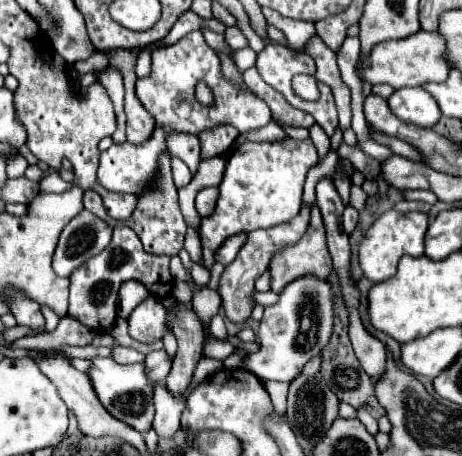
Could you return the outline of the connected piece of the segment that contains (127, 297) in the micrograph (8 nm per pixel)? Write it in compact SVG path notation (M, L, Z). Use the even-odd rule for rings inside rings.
M134 281L124 283L124 285L120 287L120 311L118 311L118 317L128 319L130 313L132 313L144 299L148 299L148 295L150 295L150 293L146 291L144 285L134 283Z

